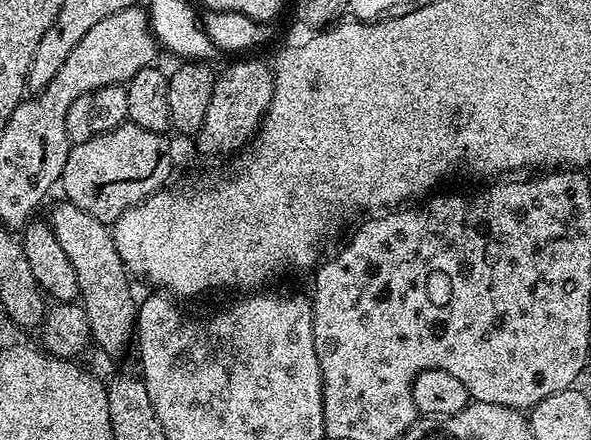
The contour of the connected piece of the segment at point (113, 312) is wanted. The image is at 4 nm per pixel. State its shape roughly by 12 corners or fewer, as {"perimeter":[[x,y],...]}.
{"perimeter":[[75,203],[48,222],[88,313],[90,338],[118,355],[138,303],[111,228]]}

